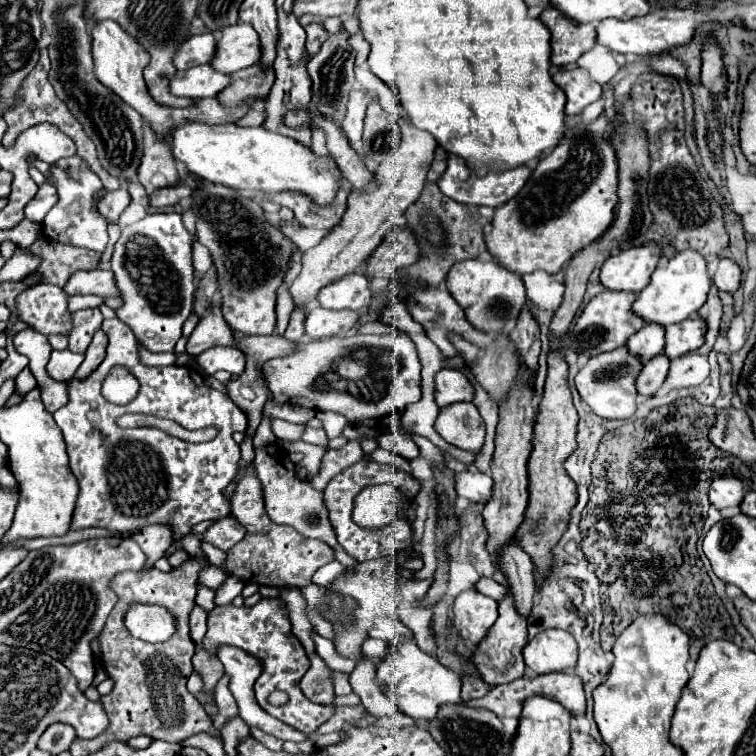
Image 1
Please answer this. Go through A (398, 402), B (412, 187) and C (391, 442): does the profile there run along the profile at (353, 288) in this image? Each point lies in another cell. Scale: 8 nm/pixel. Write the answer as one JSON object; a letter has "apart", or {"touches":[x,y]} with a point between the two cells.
{"A":"apart","B":{"touches":[328,284]},"C":"apart"}

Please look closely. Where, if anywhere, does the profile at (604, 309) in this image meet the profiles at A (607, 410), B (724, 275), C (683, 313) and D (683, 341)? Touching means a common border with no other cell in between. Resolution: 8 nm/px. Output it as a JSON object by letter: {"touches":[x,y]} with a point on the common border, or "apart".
{"A":{"touches":[604,352]},"B":"apart","C":{"touches":[635,313]},"D":"apart"}

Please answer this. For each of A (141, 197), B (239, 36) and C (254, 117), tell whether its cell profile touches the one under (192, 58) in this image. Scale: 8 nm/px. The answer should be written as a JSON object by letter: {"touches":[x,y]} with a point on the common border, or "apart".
{"A":"apart","B":{"touches":[213,49]},"C":"apart"}

